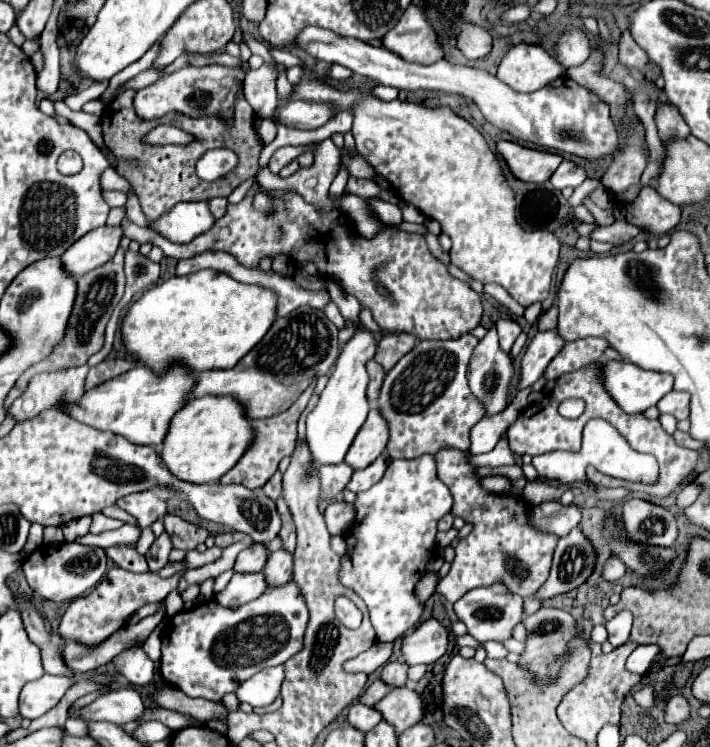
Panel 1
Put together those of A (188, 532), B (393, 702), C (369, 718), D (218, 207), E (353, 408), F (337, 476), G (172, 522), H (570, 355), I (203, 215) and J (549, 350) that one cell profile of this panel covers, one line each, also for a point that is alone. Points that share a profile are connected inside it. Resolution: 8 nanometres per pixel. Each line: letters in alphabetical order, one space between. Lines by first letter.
A G
B
C
D
E
F
H
I
J

